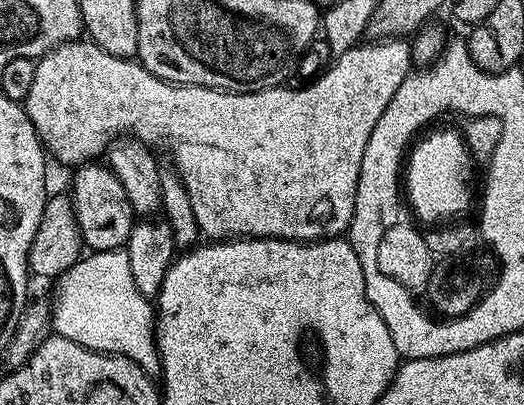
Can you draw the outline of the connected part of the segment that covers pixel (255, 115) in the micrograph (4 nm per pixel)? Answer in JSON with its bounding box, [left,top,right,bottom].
[23,39,413,243]

